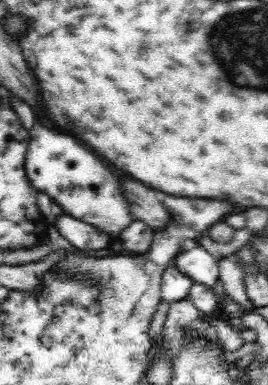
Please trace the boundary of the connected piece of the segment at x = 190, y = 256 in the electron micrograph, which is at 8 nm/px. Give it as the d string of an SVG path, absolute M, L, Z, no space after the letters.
M191 245L183 249L175 259L173 265L187 277L193 279L193 283L203 283L213 287L213 283L221 277L219 263L199 245Z

